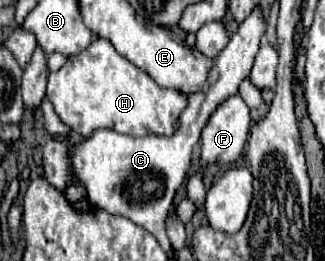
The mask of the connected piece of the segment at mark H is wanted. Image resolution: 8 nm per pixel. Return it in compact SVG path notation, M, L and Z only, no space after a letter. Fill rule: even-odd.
M98 37L78 55L68 57L62 69L48 75L46 97L52 101L58 117L78 135L90 137L96 129L114 129L124 135L172 135L178 115L186 107L186 95L178 89L164 89L126 57L110 41Z

